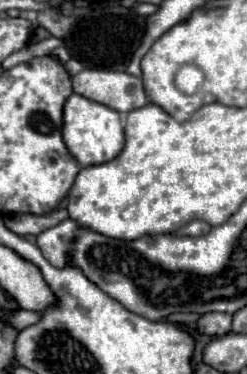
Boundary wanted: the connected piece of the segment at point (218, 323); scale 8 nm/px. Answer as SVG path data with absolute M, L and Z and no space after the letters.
M205 314L197 322L197 330L207 336L223 336L231 332L231 316L229 314Z

